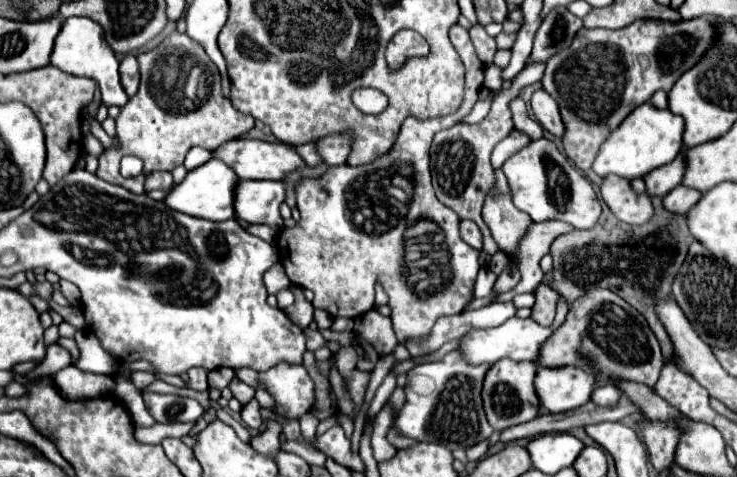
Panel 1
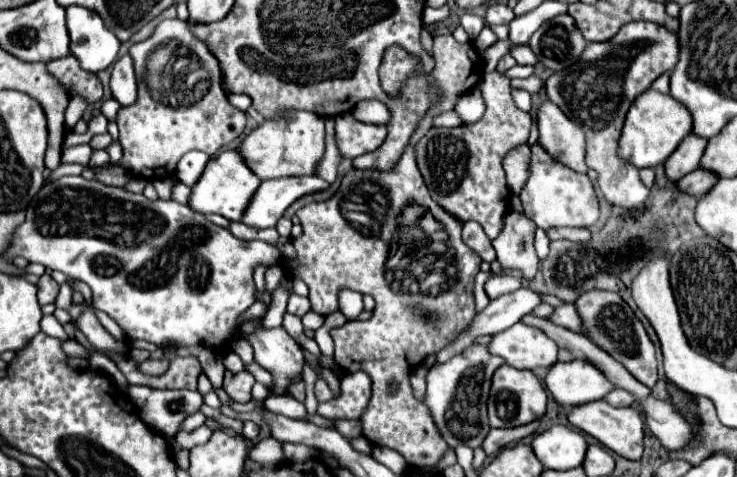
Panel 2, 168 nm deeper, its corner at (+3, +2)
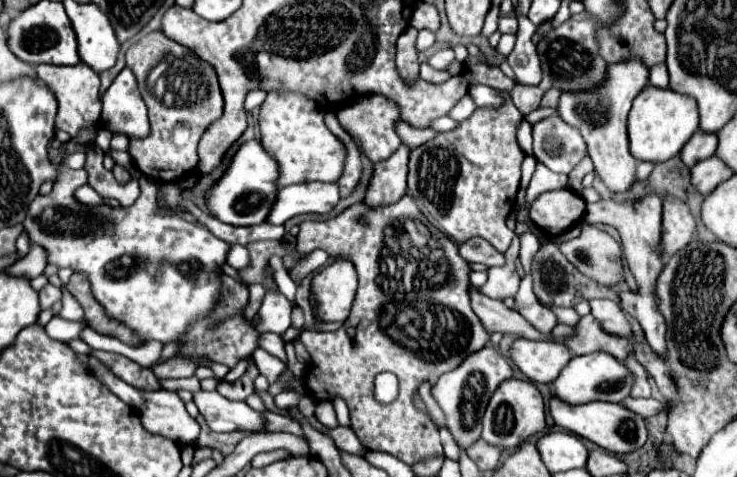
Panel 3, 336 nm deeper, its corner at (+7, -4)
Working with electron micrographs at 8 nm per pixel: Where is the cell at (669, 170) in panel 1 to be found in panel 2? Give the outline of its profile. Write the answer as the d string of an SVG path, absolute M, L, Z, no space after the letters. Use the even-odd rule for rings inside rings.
M694 132L688 134L680 144L678 148L672 152L672 156L664 162L664 168L666 168L666 176L670 180L680 180L684 174L696 170L700 166L700 158L704 154L704 146L708 144L706 138L700 138L696 136Z

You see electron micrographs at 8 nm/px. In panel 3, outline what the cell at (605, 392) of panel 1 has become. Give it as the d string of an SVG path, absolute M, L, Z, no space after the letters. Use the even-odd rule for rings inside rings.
M628 396L622 402L622 406L628 408L628 410L632 410L638 416L654 416L654 414L658 414L664 408L662 402L658 402L654 398L632 398L632 396Z

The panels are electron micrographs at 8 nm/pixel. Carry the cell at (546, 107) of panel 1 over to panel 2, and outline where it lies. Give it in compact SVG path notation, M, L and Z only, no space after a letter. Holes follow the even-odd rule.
M544 102L538 110L538 144L560 164L586 174L586 138L584 130L576 126L556 104Z

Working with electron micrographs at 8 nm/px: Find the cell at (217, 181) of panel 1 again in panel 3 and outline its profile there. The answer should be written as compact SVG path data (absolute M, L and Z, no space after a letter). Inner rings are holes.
M244 142L232 156L230 166L224 170L224 174L208 188L204 196L206 208L214 218L232 226L260 224L266 220L268 206L272 206L272 200L276 198L276 176L276 162L264 152L264 148L260 148L260 142Z

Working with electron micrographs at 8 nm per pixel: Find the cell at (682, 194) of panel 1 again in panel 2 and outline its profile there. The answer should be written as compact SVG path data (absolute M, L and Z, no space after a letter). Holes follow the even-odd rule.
M698 168L690 174L686 174L684 178L680 178L676 184L682 192L686 194L692 194L692 196L704 196L716 182L718 182L718 174L712 172L712 170L704 170L704 168Z

